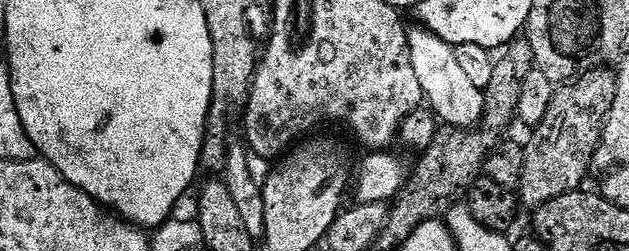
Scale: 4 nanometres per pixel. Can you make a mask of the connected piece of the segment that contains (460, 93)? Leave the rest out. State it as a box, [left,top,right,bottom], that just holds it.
[408,28,484,128]

